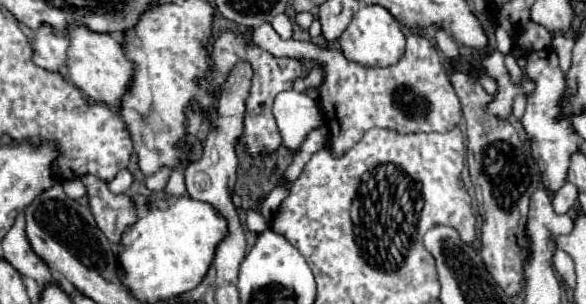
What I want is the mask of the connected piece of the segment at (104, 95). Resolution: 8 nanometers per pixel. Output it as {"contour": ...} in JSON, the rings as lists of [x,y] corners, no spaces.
{"contour":[[[68,25],[68,39],[70,39],[68,53],[66,53],[68,79],[90,99],[116,107],[122,95],[126,93],[126,87],[132,79],[132,69],[134,69],[134,65],[126,59],[118,39],[114,39],[110,33],[94,33],[84,25],[76,25],[76,27]]]}

